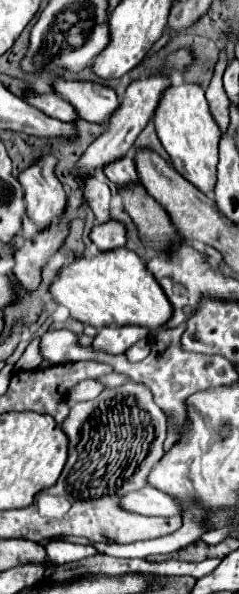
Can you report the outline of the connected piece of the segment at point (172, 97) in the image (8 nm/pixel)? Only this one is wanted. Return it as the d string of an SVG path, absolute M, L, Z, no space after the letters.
M180 83L180 85L170 85L168 89L164 89L152 121L154 121L156 135L162 147L172 159L174 169L184 179L188 179L194 187L198 187L202 193L212 195L214 181L216 181L220 129L208 109L202 87L196 83Z

